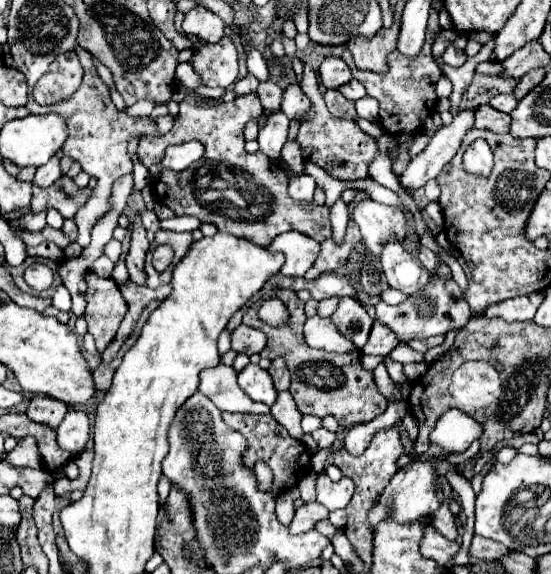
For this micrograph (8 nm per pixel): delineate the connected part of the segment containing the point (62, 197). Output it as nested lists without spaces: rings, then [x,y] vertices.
[[[66,175],[60,177],[52,187],[48,189],[36,189],[34,187],[34,197],[32,197],[32,213],[46,211],[50,207],[58,209],[62,217],[74,217],[76,211],[90,199],[92,189],[90,187],[76,187],[72,179]]]

